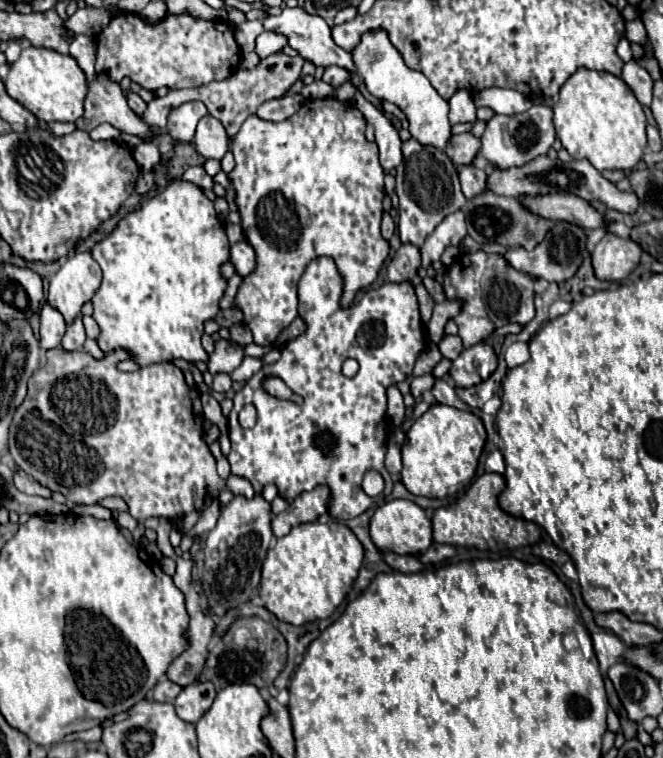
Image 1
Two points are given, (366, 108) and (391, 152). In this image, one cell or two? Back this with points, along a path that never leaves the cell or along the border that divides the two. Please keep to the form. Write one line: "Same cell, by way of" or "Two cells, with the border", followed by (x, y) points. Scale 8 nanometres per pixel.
Same cell, by way of (394, 143)

